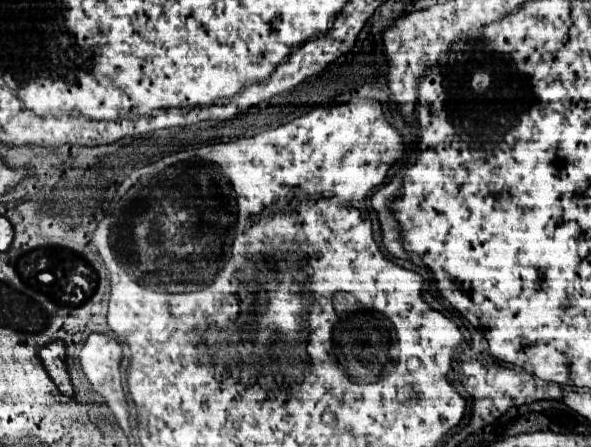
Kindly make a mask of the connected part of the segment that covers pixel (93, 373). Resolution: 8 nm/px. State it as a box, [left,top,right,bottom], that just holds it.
[80,334,122,400]

